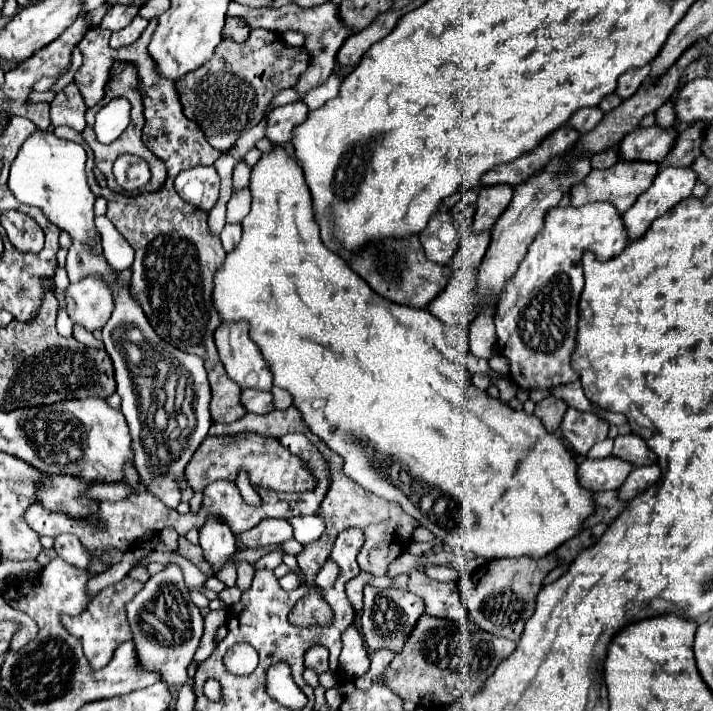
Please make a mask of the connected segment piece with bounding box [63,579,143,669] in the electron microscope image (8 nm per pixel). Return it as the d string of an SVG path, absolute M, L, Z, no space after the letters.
M125 579L125 581L119 581L111 587L107 587L105 591L101 591L91 603L89 607L77 615L77 617L69 617L69 615L63 615L63 627L81 641L83 645L83 653L91 665L91 669L103 669L111 657L113 657L113 651L129 641L133 637L131 629L129 629L129 621L127 621L127 613L125 613L125 605L141 591L143 583L135 581L135 579Z

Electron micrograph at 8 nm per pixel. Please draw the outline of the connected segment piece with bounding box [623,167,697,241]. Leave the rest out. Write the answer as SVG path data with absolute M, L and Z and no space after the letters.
M665 167L653 181L653 185L639 195L635 205L623 213L627 223L629 239L639 239L649 225L675 207L681 199L691 197L691 191L697 183L697 173L691 167Z

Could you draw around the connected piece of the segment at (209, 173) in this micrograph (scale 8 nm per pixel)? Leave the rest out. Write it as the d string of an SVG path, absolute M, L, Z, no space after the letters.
M213 165L187 169L181 175L177 175L175 189L185 201L209 213L219 199L219 175Z

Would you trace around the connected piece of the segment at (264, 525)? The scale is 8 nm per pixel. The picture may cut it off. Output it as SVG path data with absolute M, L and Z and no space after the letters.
M267 518L255 525L253 529L237 535L237 543L243 549L249 547L263 547L263 545L275 545L283 543L293 537L293 527L287 519Z

